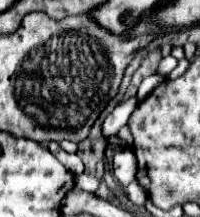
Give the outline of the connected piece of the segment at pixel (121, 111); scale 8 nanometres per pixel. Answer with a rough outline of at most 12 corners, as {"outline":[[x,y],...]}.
{"outline":[[135,98],[121,102],[101,126],[105,138],[115,136],[135,110]]}

